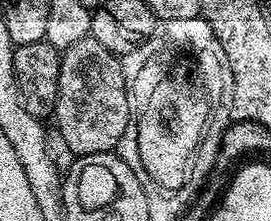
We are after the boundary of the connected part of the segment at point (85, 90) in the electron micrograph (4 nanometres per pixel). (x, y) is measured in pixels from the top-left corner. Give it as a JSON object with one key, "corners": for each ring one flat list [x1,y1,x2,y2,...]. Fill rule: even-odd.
{"corners":[[93,37,77,40,73,48,62,51,53,122,75,156,110,154,118,147,121,136,125,136,125,128,129,124,129,100,123,64,117,55,105,48,105,44]]}

